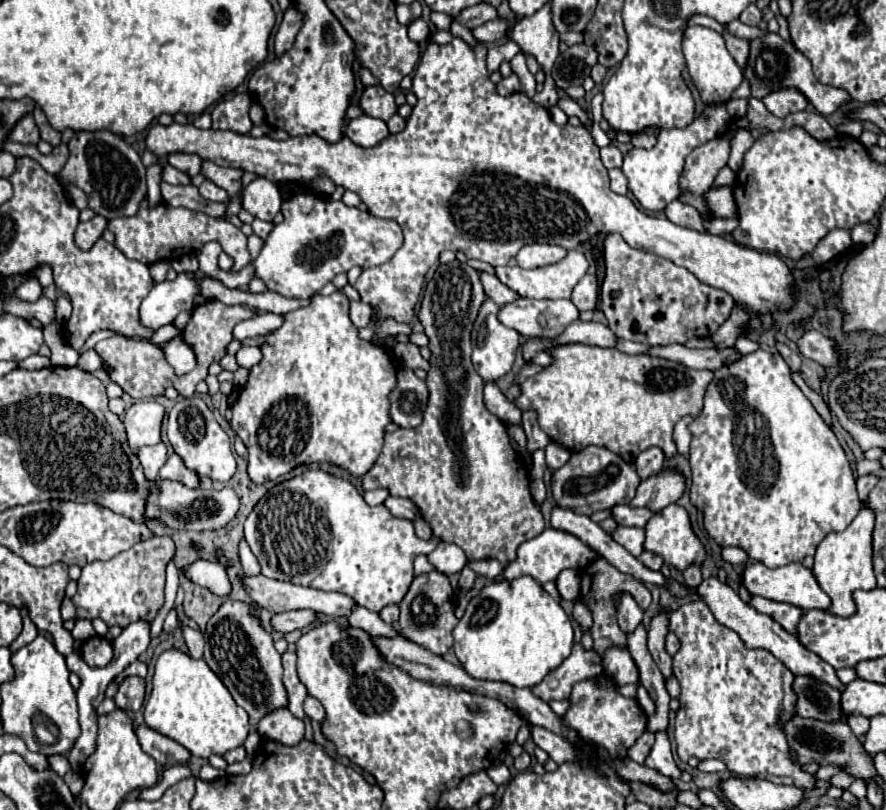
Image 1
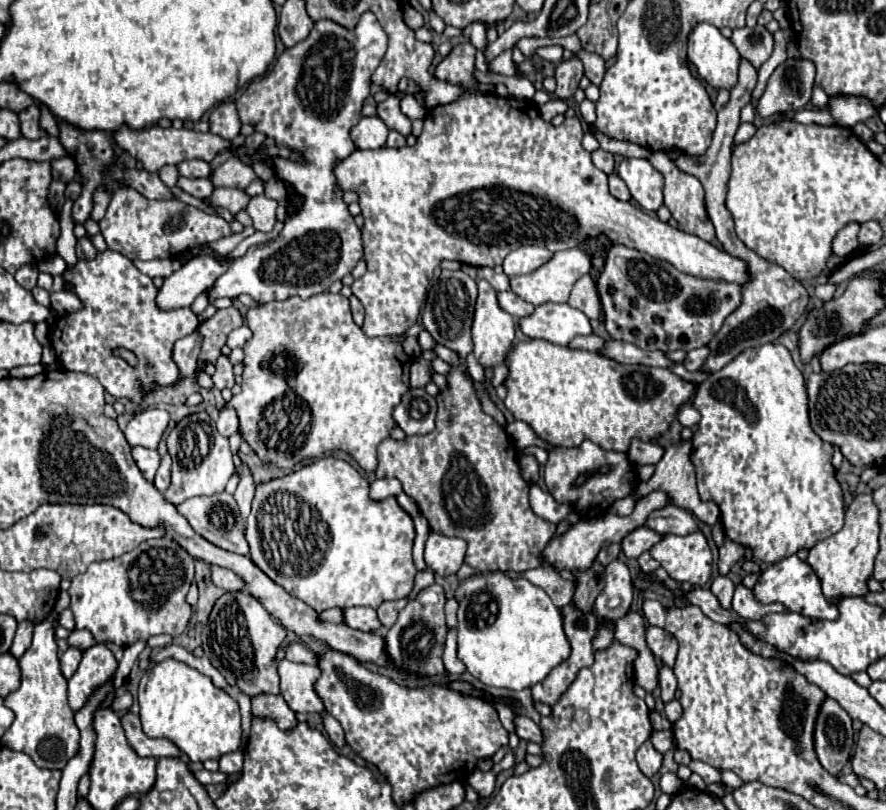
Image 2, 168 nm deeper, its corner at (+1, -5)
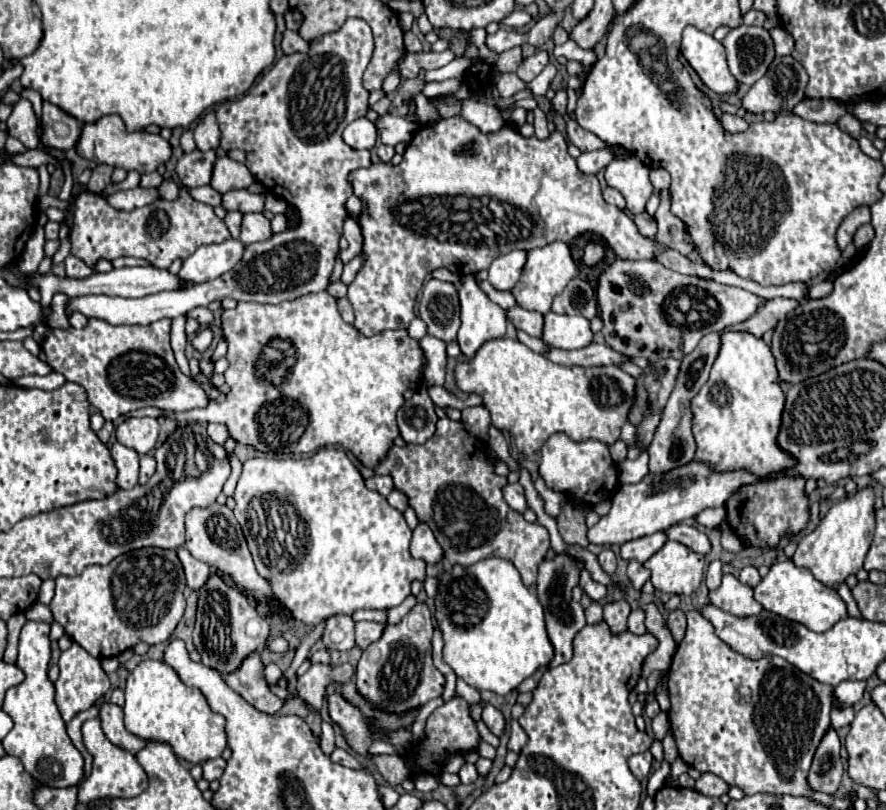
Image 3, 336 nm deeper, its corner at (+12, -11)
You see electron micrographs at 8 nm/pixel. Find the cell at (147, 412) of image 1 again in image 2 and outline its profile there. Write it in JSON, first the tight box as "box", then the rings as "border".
{"box":[125,409,169,449],"border":[[[145,409],[137,413],[125,429],[125,439],[129,445],[141,445],[147,449],[157,449],[169,423],[169,413],[163,409]]]}

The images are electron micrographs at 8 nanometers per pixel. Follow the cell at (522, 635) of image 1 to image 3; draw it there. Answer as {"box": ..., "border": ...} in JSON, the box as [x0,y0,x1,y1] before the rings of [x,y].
{"box":[436,557,554,695],"border":[[[490,557],[490,559],[484,559],[484,561],[478,561],[470,567],[452,567],[452,573],[446,573],[442,575],[440,579],[440,585],[438,585],[438,595],[436,595],[436,625],[440,627],[442,635],[444,635],[444,661],[454,669],[454,673],[464,679],[468,685],[476,687],[478,691],[494,691],[498,695],[508,695],[512,693],[524,679],[532,677],[538,667],[542,665],[548,665],[552,659],[554,659],[554,647],[548,639],[548,633],[546,633],[546,625],[544,625],[544,611],[542,611],[542,605],[538,601],[538,595],[532,587],[526,587],[516,571],[516,567],[512,563],[506,563],[504,559],[498,559],[498,557]]]}

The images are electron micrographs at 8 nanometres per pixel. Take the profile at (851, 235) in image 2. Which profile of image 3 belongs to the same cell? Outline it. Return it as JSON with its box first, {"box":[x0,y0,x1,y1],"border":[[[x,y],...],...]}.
{"box":[836,207,870,251],"border":[[[858,207],[854,209],[838,227],[836,231],[836,245],[840,251],[844,251],[848,247],[848,243],[852,243],[852,237],[854,237],[854,231],[862,225],[862,223],[868,223],[870,221],[870,209],[868,207]]]}

